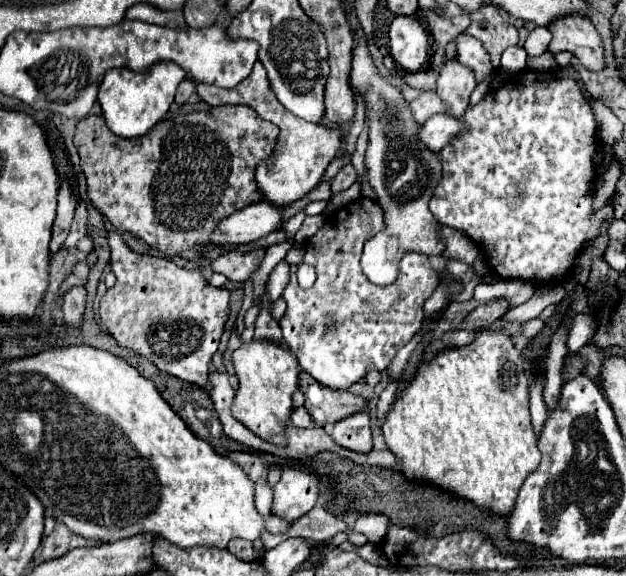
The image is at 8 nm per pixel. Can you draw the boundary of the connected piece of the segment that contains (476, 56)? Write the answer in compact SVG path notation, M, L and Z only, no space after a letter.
M464 34L464 36L456 38L456 44L458 44L456 60L470 66L476 72L476 80L484 80L492 72L496 72L496 68L492 66L492 62L490 62L490 58L488 58L480 40Z

